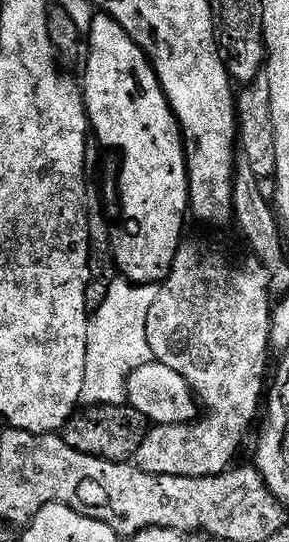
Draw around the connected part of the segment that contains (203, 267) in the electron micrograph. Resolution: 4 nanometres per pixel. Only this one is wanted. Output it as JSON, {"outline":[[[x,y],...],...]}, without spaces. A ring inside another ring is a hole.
{"outline":[[[187,240],[175,254],[171,275],[159,286],[159,295],[153,308],[149,308],[147,317],[152,359],[165,364],[165,368],[173,368],[173,372],[181,372],[205,413],[198,420],[184,426],[155,426],[148,429],[145,440],[141,448],[137,448],[133,459],[134,465],[140,470],[161,476],[186,478],[211,478],[214,474],[222,474],[236,461],[235,453],[238,452],[247,429],[251,425],[254,427],[260,417],[261,399],[269,378],[267,354],[271,350],[273,291],[267,270],[259,259],[246,257],[230,258],[211,246]]]}

